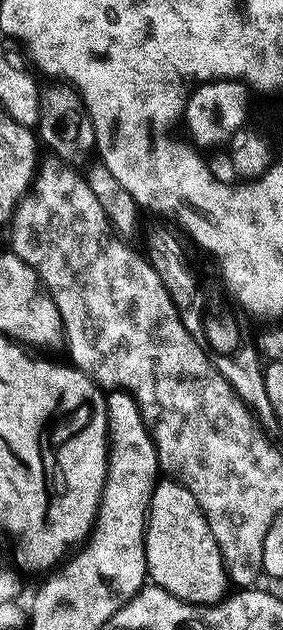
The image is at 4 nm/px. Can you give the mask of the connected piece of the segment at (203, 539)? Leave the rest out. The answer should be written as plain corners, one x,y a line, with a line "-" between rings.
164,479
157,484
148,508
148,530
144,532
144,554
151,584
162,587
178,599
189,601
191,605
213,604
225,596
224,588
229,588
228,575
224,572
224,560
218,543
210,531
208,520
198,507
194,495
190,495
187,487
178,481

